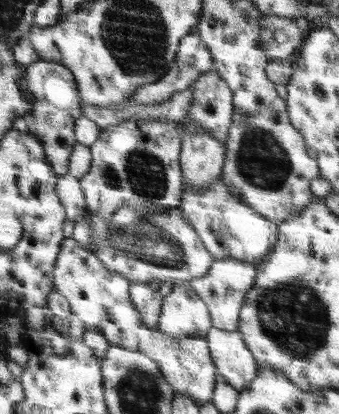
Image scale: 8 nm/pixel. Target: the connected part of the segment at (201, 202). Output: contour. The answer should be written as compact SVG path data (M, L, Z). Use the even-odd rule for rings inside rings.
M221 176L203 189L191 189L185 184L180 208L184 221L194 228L206 251L210 252L215 260L235 259L258 265L274 250L278 239L277 226L244 204L240 198L236 198Z

